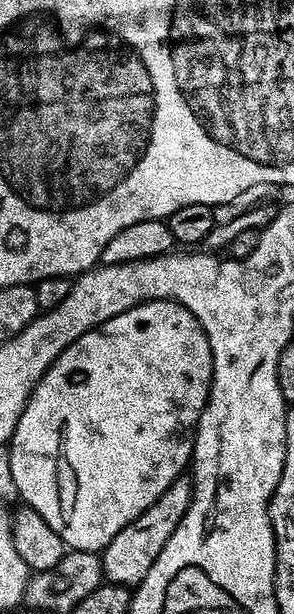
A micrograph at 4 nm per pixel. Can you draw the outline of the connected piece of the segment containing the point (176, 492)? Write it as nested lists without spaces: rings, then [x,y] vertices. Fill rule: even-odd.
[[[186,475],[177,477],[168,491],[164,491],[139,517],[132,519],[128,527],[118,532],[116,539],[112,539],[112,543],[108,543],[100,554],[103,578],[112,585],[138,586],[144,575],[148,575],[148,567],[152,567],[156,555],[164,551],[164,543],[168,543],[172,531],[176,531],[180,519],[184,519],[184,511],[188,511],[193,494],[191,478]]]

